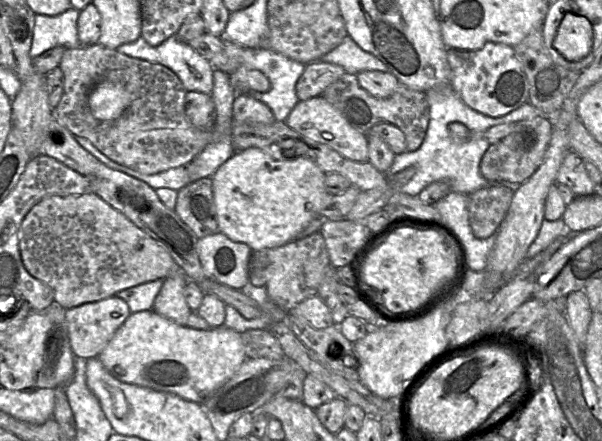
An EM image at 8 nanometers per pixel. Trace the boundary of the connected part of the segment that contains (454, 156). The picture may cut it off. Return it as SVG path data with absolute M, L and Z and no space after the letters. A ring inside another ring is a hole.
M449 83L448 85L437 85L429 89L425 94L429 104L429 124L421 146L415 151L405 151L395 155L392 165L384 174L387 178L408 167L415 167L417 169L414 177L407 184L400 187L398 192L410 196L418 196L428 185L437 181L448 183L451 192L465 195L482 188L494 186L505 186L515 192L520 184L508 181L488 181L481 175L479 165L483 155L490 146L484 138L483 133L489 128L501 124L533 119L540 114L538 110L529 102L526 102L507 115L489 117L465 105ZM452 123L465 125L472 133L472 136L464 142L454 142L449 132L449 125Z

